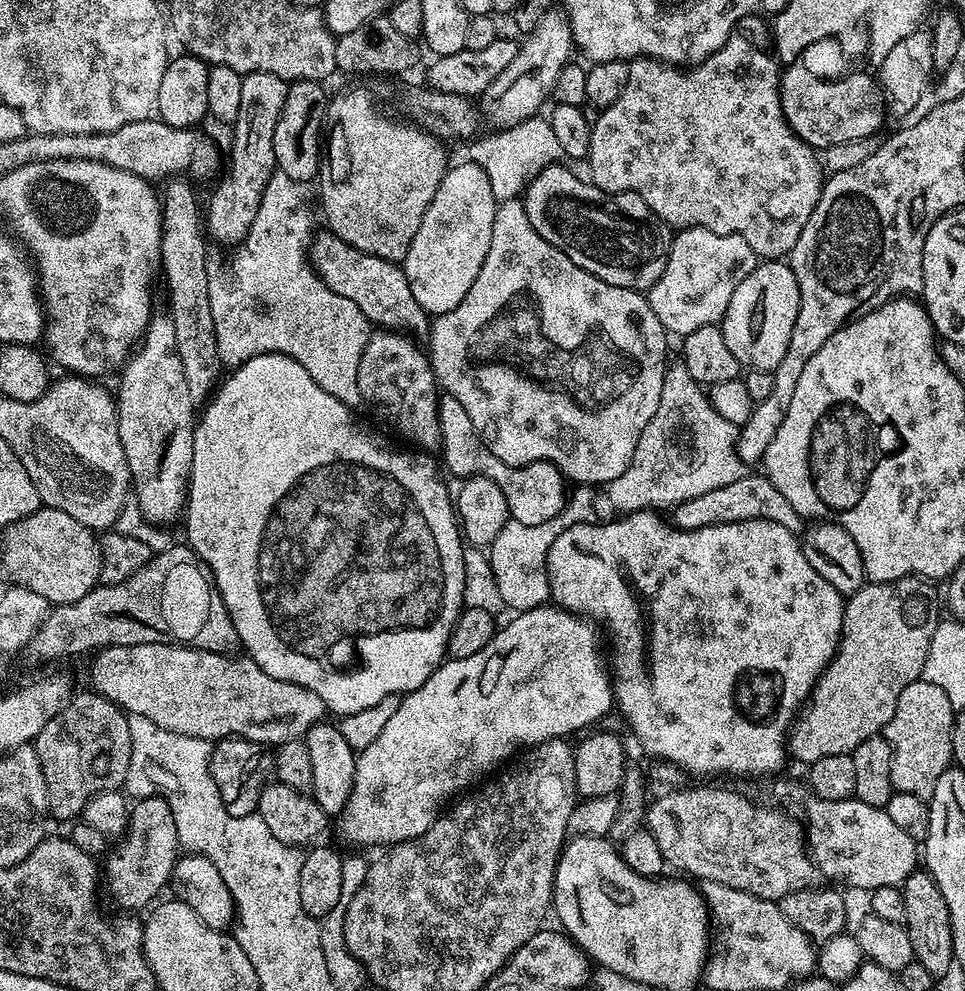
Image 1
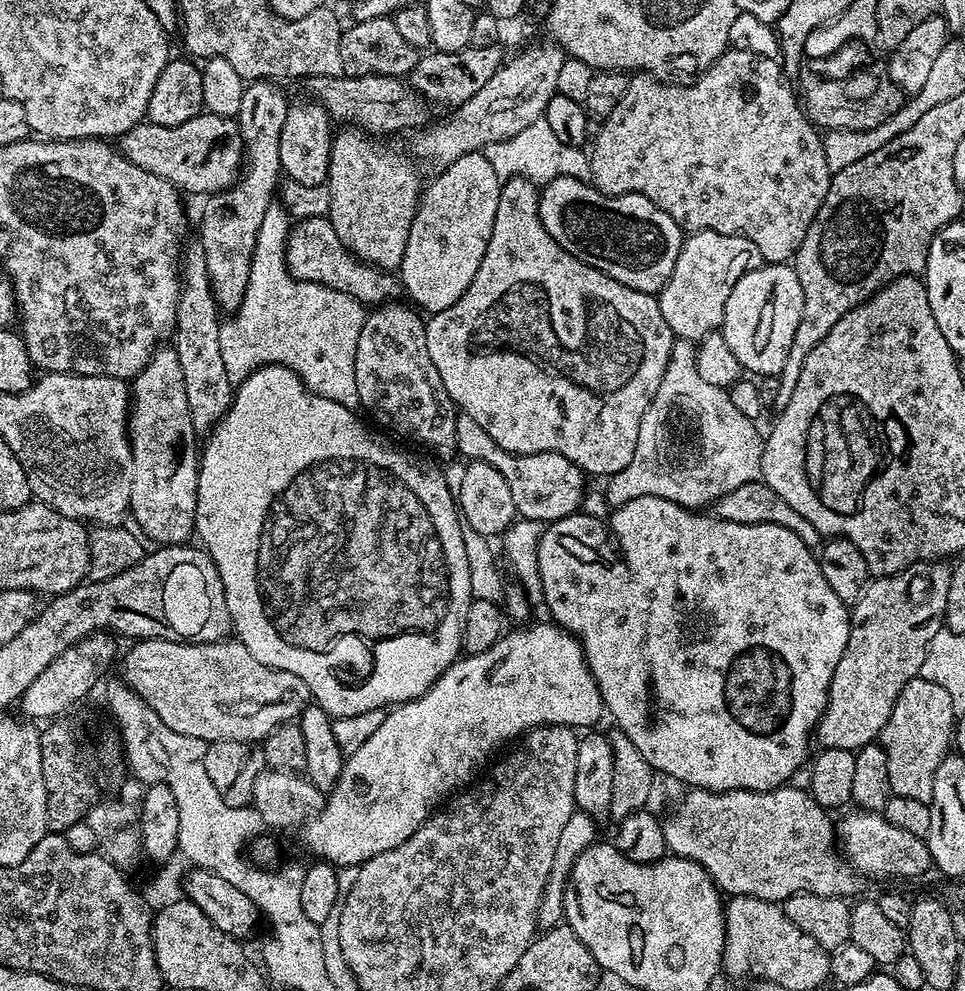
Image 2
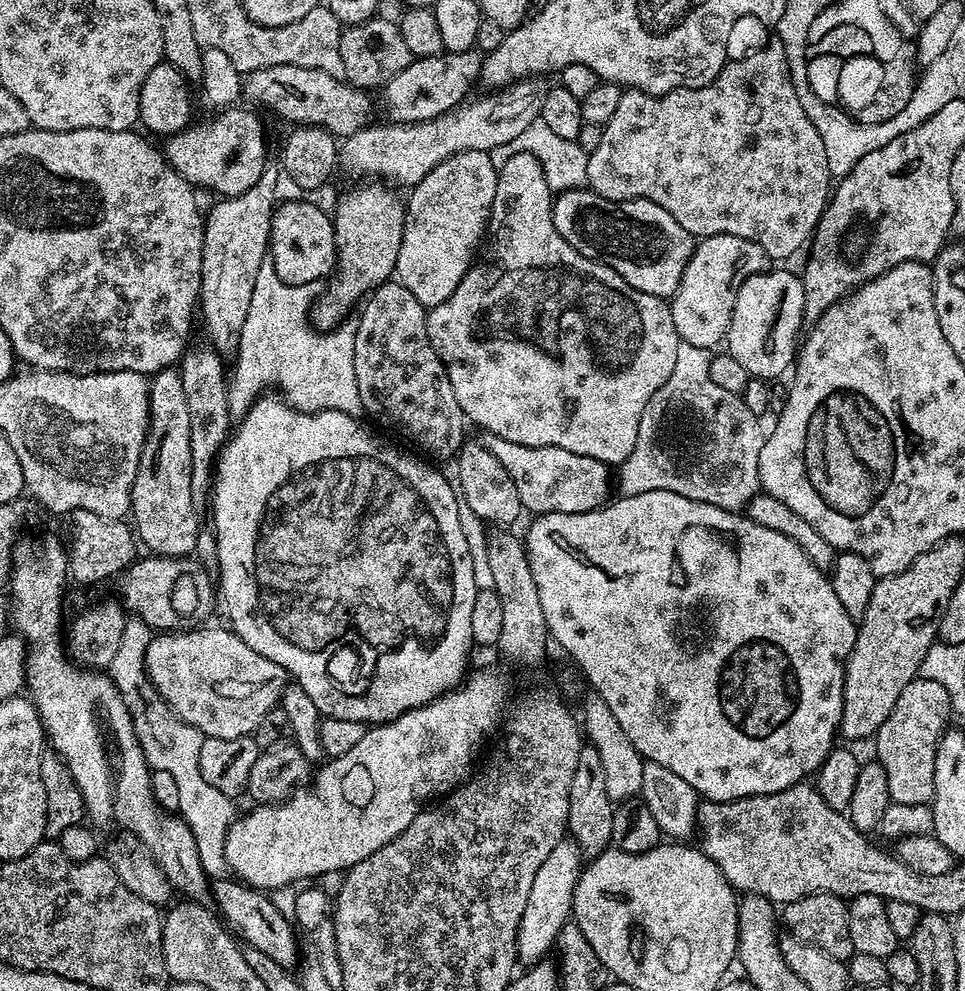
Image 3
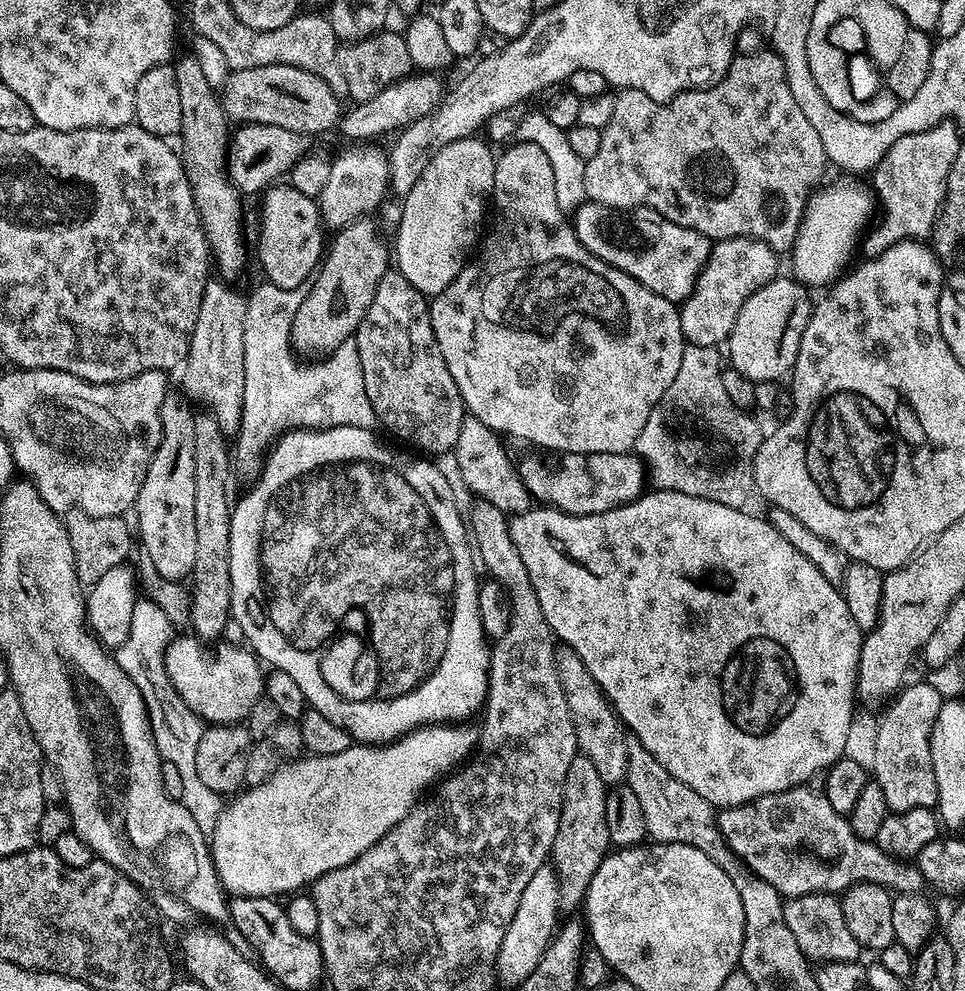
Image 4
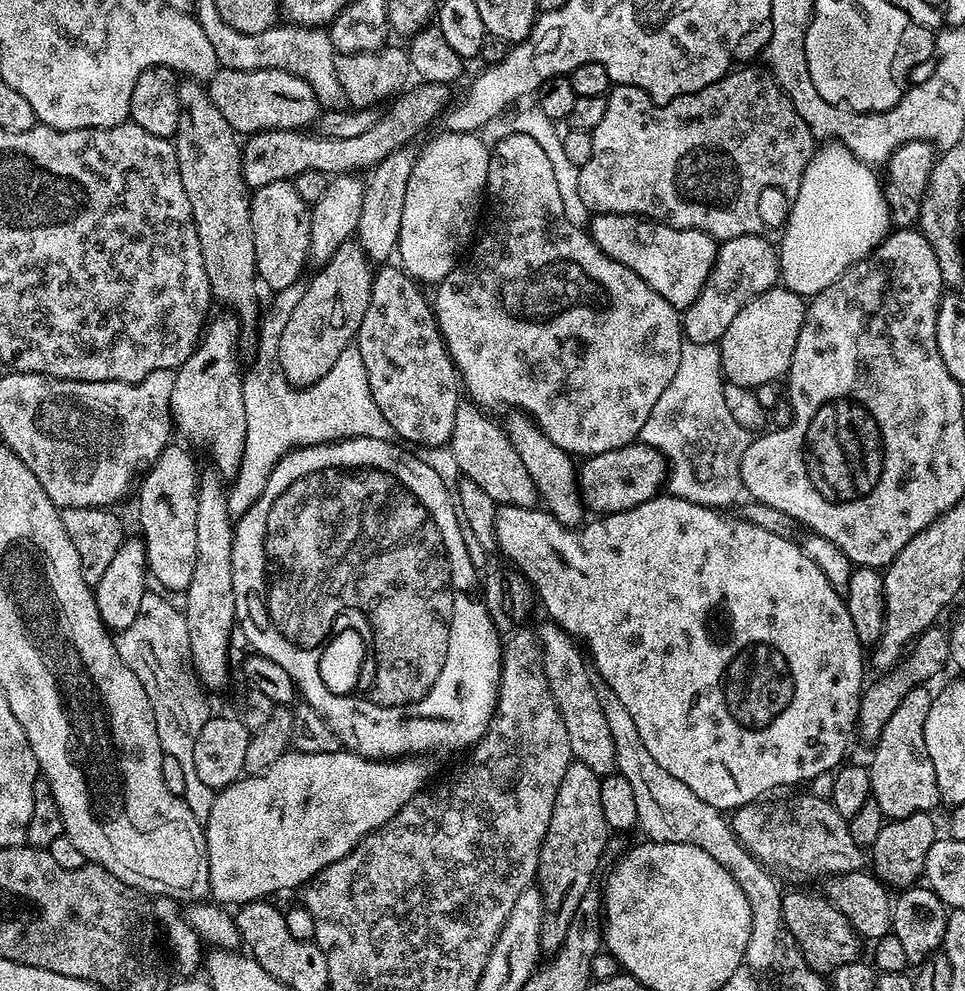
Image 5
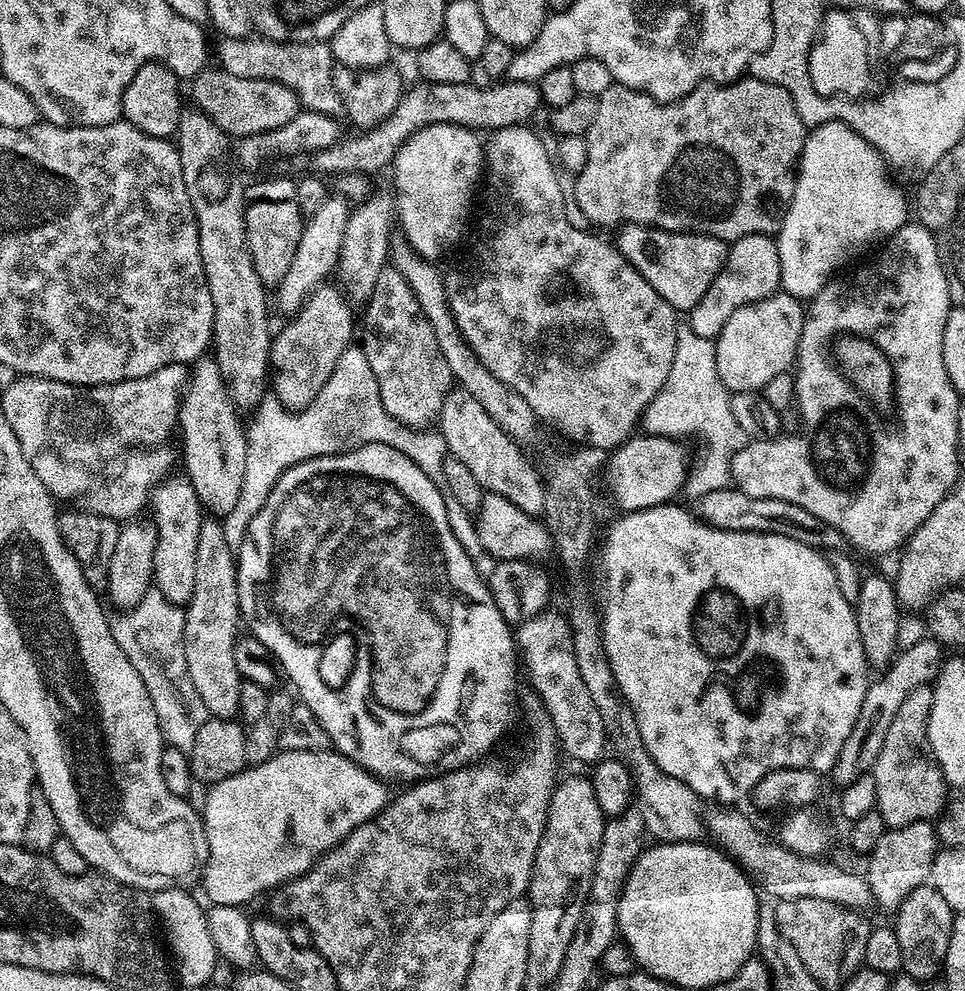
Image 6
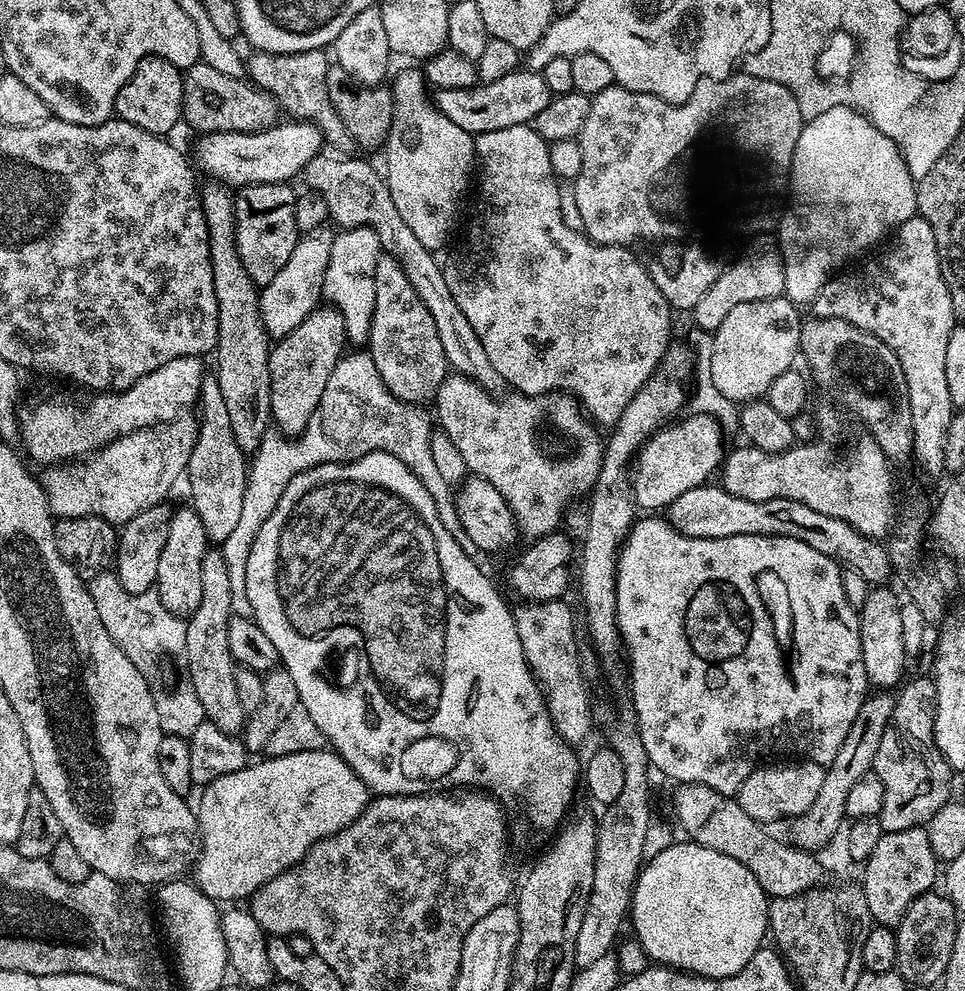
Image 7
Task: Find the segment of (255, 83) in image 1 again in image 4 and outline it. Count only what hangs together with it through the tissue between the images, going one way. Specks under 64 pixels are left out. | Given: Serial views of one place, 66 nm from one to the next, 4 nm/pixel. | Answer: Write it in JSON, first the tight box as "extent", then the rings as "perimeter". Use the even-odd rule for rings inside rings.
{"extent":[182,279,248,434],"perimeter":[[[209,279],[204,287],[198,322],[194,326],[192,347],[182,365],[183,395],[189,401],[201,400],[225,434],[239,433],[244,401],[244,335],[248,302],[245,293],[235,292],[232,287],[223,279]]]}

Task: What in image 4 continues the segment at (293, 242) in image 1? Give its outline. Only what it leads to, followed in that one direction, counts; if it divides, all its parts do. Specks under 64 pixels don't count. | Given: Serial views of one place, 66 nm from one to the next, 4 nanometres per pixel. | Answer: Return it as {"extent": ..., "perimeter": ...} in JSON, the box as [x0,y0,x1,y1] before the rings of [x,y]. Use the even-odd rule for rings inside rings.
{"extent":[238,282,377,461],"perimeter":[[[260,282],[252,296],[250,292],[247,297],[244,401],[238,433],[240,456],[244,460],[259,461],[260,443],[267,436],[275,437],[289,430],[323,430],[342,426],[372,430],[377,427],[374,406],[370,406],[370,398],[366,398],[366,382],[362,382],[362,362],[358,362],[355,339],[333,348],[321,359],[324,361],[313,368],[299,368],[292,361],[292,319],[302,301],[303,291],[282,290],[267,282]]]}

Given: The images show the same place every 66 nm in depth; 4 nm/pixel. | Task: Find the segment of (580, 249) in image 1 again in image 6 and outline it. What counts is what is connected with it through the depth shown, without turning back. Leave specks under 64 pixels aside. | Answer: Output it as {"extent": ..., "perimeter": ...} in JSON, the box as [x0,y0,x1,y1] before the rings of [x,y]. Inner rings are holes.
{"extent":[615,224,729,314],"perimeter":[[[622,224],[616,234],[615,246],[626,262],[630,262],[630,266],[634,266],[634,270],[638,270],[638,274],[642,274],[642,278],[646,278],[646,282],[680,314],[691,312],[698,302],[702,302],[702,294],[706,294],[710,282],[714,282],[728,257],[729,245],[725,241],[701,232],[667,232],[661,228],[646,228],[643,224]]]}

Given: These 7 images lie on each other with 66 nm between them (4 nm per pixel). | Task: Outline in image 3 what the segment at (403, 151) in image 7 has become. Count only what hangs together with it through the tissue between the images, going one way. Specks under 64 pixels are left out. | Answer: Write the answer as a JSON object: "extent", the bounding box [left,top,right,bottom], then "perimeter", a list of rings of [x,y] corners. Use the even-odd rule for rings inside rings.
{"extent":[394,150,498,309],"perimeter":[[[466,150],[434,166],[434,170],[430,170],[430,174],[426,174],[426,178],[422,178],[422,182],[418,182],[406,196],[402,246],[398,250],[394,276],[406,290],[410,290],[410,294],[414,294],[414,298],[418,298],[418,302],[424,304],[425,309],[446,302],[446,298],[458,290],[458,282],[462,282],[477,259],[478,249],[486,236],[488,216],[492,213],[497,171],[498,166],[489,153]]]}

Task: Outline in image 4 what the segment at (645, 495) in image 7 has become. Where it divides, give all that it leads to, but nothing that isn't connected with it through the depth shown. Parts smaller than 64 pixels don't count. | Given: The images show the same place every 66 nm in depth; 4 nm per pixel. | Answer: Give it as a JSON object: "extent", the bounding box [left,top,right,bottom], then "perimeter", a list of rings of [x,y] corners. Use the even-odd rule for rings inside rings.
{"extent":[519,452,646,516],"perimeter":[[[570,452],[559,457],[560,465],[551,468],[536,456],[519,461],[520,477],[529,497],[541,505],[552,505],[573,516],[589,516],[592,512],[605,512],[620,508],[637,500],[646,488],[646,465],[632,452],[618,454],[590,454]]]}

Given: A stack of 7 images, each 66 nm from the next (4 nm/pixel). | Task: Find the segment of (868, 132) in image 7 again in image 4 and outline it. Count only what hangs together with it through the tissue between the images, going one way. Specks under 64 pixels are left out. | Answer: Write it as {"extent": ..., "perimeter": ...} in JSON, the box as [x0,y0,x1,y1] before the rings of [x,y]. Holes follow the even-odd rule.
{"extent":[790,180,874,290],"perimeter":[[[840,180],[829,188],[813,191],[809,195],[808,203],[804,205],[804,216],[800,219],[800,227],[796,230],[796,237],[790,249],[792,256],[792,272],[799,283],[815,290],[819,284],[829,285],[844,269],[844,263],[852,256],[852,251],[857,251],[866,229],[869,227],[868,219],[874,216],[874,196],[867,187],[859,188],[852,180]]]}

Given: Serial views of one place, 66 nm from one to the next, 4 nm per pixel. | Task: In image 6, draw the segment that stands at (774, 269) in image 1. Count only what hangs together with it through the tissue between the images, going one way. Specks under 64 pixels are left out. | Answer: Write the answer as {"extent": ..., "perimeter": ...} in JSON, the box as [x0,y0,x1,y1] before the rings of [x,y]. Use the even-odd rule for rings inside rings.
{"extent":[715,290,805,393],"perimeter":[[[781,290],[775,296],[767,296],[734,310],[734,314],[726,318],[715,344],[718,376],[729,393],[760,392],[770,378],[793,367],[805,311],[801,301]]]}

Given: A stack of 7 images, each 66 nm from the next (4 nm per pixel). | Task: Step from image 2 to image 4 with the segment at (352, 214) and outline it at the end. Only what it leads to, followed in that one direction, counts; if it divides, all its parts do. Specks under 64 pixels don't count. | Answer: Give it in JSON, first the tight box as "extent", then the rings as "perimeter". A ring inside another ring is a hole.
{"extent":[291,218,390,354],"perimeter":[[[357,218],[339,229],[335,236],[327,245],[326,255],[292,319],[291,339],[304,352],[327,354],[342,342],[353,339],[356,328],[370,310],[370,302],[374,302],[378,282],[390,271],[389,245],[388,248],[384,245],[370,221]]]}

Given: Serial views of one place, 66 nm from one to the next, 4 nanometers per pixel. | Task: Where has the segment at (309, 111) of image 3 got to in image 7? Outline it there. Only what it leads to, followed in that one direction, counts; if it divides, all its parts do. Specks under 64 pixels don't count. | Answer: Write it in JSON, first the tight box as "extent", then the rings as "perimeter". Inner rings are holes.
{"extent":[182,62,278,132],"perimeter":[[[198,62],[184,72],[184,108],[182,120],[196,131],[209,132],[259,132],[277,123],[278,105],[273,96],[263,88],[240,76],[222,74],[213,67]]]}

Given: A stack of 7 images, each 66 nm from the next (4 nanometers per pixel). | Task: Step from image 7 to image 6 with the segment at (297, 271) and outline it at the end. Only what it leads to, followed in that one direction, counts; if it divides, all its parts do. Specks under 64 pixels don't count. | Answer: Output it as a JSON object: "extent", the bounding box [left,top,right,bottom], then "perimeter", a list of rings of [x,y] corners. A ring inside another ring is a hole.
{"extent":[274,194,350,314],"perimeter":[[[330,194],[326,202],[304,221],[302,238],[298,238],[298,250],[294,250],[294,262],[286,270],[286,278],[274,288],[274,304],[287,314],[295,314],[309,298],[312,292],[337,271],[342,250],[342,238],[346,238],[346,222],[350,215],[350,204],[339,194]]]}

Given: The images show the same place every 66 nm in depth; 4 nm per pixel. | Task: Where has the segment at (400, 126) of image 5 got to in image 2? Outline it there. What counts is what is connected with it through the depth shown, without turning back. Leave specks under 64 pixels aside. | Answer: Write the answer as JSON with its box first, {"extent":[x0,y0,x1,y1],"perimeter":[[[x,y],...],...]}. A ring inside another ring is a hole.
{"extent":[118,110,246,198],"perimeter":[[[207,110],[199,116],[182,122],[182,126],[158,126],[141,122],[119,137],[118,150],[134,166],[166,178],[181,193],[193,192],[199,198],[207,198],[214,192],[223,192],[240,179],[246,159],[244,140],[240,137],[239,123],[233,117],[219,116]]]}

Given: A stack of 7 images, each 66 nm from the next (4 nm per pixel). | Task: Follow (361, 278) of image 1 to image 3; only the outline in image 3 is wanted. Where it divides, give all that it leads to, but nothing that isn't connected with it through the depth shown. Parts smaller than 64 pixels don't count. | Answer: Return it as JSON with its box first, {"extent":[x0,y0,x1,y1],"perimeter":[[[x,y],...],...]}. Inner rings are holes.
{"extent":[268,200,336,286],"perimeter":[[[288,200],[277,207],[276,213],[272,215],[272,233],[268,239],[268,251],[270,262],[282,282],[290,286],[302,286],[303,284],[314,284],[331,277],[336,267],[336,231],[332,225],[333,217],[328,216],[316,204],[308,200]]]}

